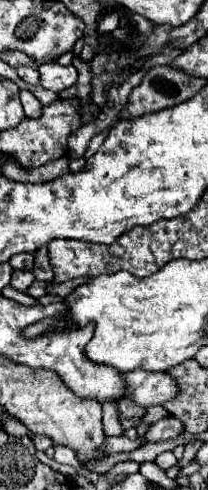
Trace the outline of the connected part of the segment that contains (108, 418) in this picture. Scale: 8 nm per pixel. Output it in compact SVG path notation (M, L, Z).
M104 403L102 405L102 411L104 411L104 417L102 417L102 423L104 423L104 433L108 437L116 435L124 435L124 429L120 425L120 419L118 419L118 409L116 409L116 403Z

